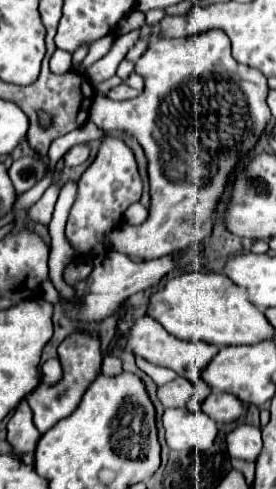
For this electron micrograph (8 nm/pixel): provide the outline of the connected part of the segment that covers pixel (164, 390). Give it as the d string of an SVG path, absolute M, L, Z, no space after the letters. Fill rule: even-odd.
M178 376L176 380L158 386L158 400L162 402L164 408L186 408L190 400L200 400L210 394L210 386L202 384L196 388L188 378Z

